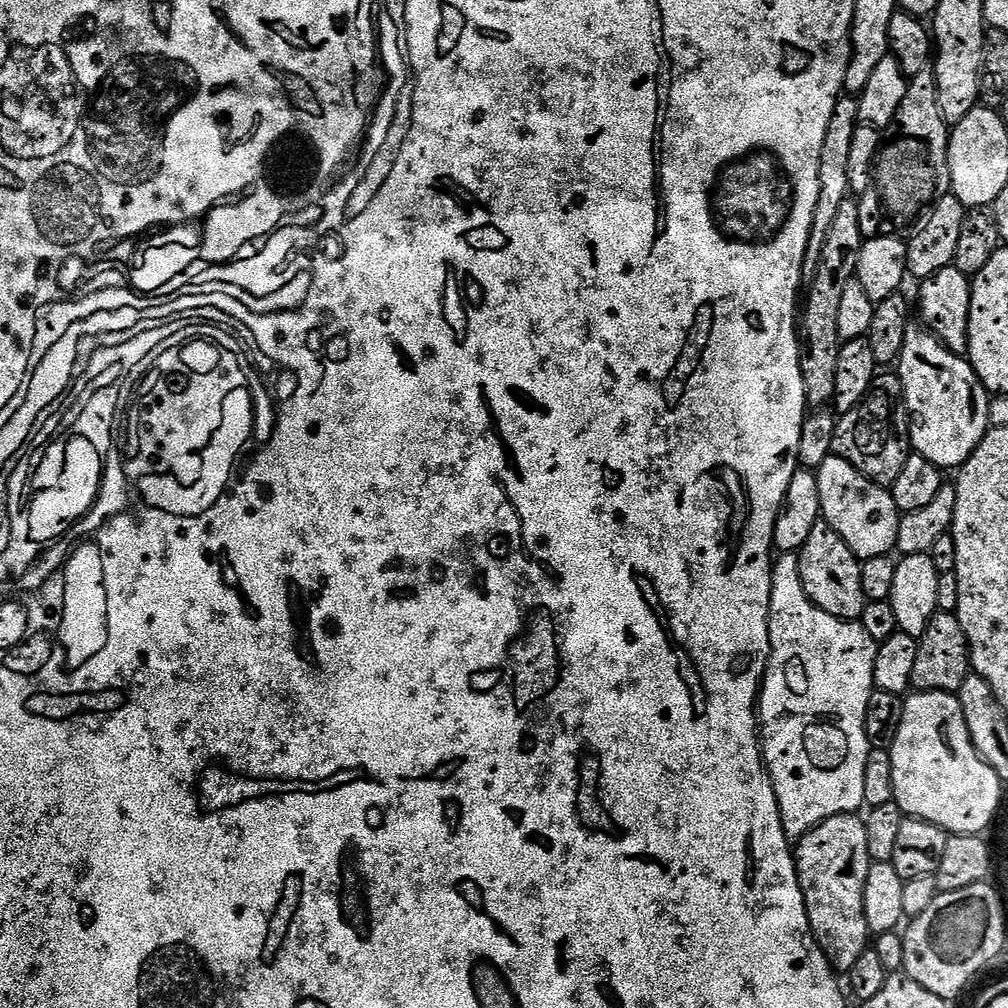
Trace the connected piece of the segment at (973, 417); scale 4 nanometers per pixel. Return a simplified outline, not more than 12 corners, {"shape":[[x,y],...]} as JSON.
{"shape":[[910,326],[898,387],[910,448],[959,469],[988,433],[971,364]]}

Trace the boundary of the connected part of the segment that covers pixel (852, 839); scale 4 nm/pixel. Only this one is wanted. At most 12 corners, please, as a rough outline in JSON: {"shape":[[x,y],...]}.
{"shape":[[830,818],[794,855],[812,936],[846,974],[870,948],[864,820]]}

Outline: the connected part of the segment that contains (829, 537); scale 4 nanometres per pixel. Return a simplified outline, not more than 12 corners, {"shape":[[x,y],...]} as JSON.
{"shape":[[836,533],[798,555],[812,603],[859,621],[866,601],[861,561]]}

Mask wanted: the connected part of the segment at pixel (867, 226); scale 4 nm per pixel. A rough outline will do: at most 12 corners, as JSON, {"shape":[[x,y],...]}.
{"shape":[[926,146],[880,149],[858,200],[865,240],[912,237],[936,203]]}

